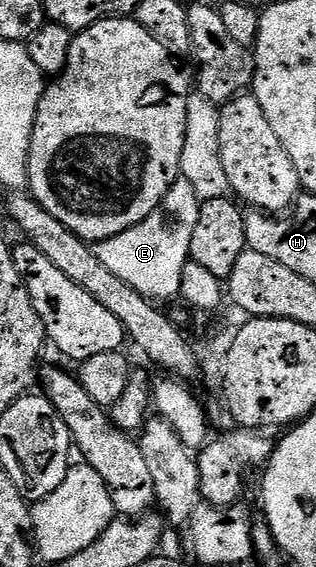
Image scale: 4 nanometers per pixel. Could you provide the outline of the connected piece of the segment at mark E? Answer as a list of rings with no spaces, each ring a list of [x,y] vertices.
[[[178,177],[175,183],[175,198],[176,194],[177,226],[168,222],[164,213],[158,212],[127,228],[127,232],[96,243],[95,246],[99,260],[103,260],[103,264],[107,264],[107,268],[119,276],[119,280],[127,280],[127,284],[131,284],[131,288],[139,291],[144,298],[158,303],[165,302],[168,298],[176,299],[180,295],[183,268],[191,260],[191,232],[195,232],[195,224],[199,224],[202,201],[195,196],[191,184],[187,184],[183,177]]]

